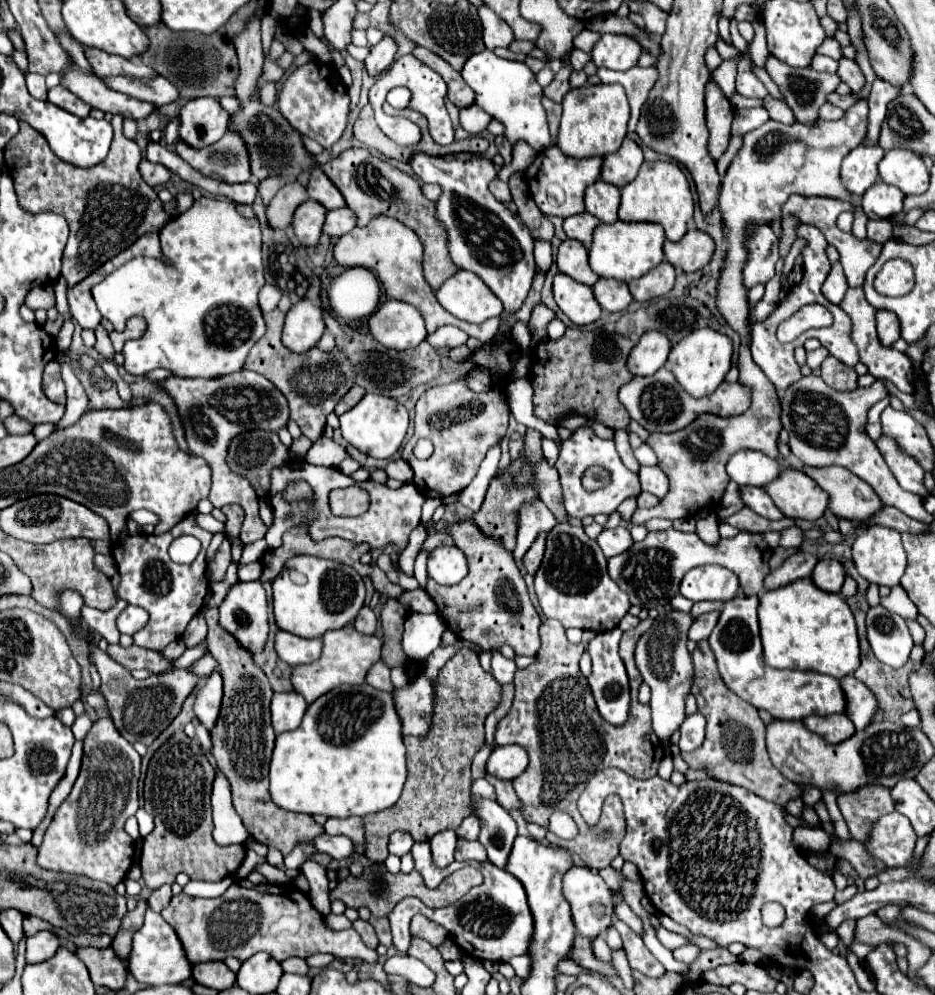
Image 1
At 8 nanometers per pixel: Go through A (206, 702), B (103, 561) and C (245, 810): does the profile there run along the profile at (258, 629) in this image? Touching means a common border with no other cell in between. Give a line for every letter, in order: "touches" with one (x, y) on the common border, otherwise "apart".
A: apart
B: apart
C: touches (232, 635)

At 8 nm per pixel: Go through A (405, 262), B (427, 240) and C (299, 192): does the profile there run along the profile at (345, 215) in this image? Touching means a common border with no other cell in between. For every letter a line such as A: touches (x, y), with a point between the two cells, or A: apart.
A: touches (347, 232)
B: touches (354, 212)
C: apart

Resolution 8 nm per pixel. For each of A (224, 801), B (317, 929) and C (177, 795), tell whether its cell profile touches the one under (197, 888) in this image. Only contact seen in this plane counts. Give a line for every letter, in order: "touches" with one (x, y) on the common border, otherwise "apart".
A: apart
B: touches (208, 897)
C: touches (211, 880)

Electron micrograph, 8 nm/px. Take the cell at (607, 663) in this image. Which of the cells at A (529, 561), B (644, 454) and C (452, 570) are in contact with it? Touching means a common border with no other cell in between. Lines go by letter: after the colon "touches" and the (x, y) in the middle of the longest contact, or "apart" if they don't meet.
A: apart
B: apart
C: apart

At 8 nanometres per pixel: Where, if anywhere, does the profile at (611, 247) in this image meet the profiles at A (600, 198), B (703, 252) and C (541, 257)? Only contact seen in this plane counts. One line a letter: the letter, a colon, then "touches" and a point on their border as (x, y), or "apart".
A: touches (610, 222)
B: touches (663, 250)
C: apart

